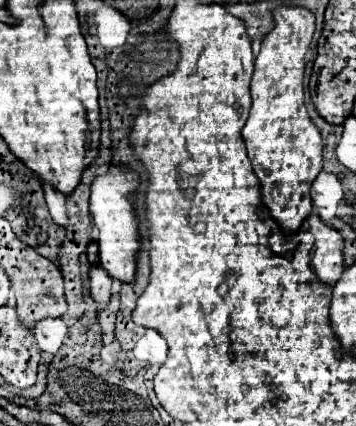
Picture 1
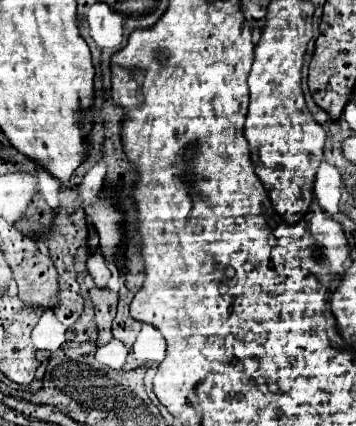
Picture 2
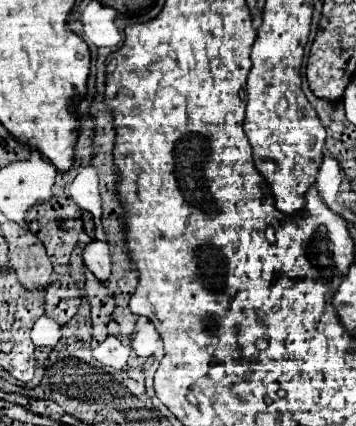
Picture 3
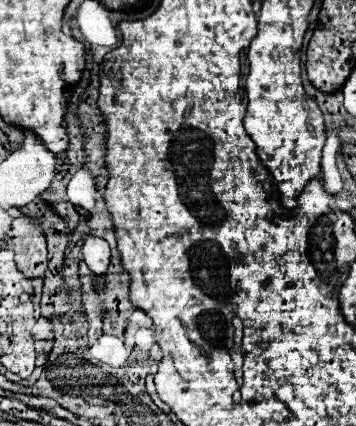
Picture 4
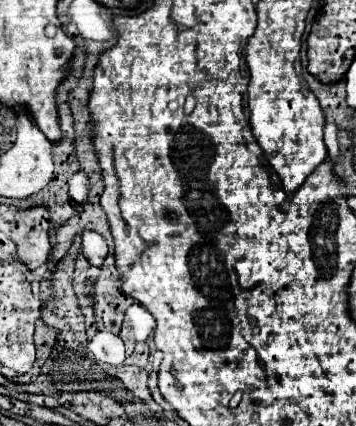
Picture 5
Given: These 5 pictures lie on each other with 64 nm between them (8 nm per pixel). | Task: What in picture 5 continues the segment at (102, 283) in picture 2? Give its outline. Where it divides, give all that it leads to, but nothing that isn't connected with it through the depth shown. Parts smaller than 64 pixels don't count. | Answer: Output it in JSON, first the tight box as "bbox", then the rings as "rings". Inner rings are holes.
{"bbox":[82,230,108,266],"rings":[[[84,230],[82,232],[82,254],[92,266],[100,266],[108,254],[108,244],[98,232]]]}

